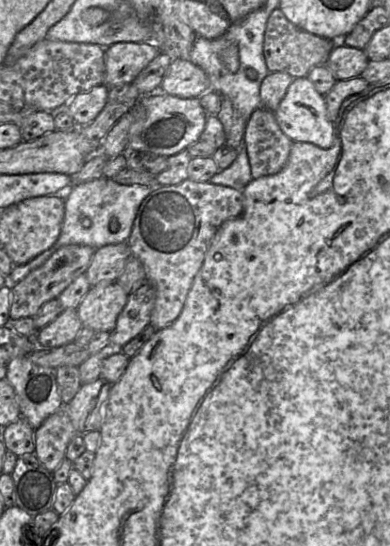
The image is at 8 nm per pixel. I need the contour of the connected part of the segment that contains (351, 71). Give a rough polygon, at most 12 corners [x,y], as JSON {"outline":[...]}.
{"outline":[[337,42],[325,65],[337,81],[360,76],[363,49]]}

